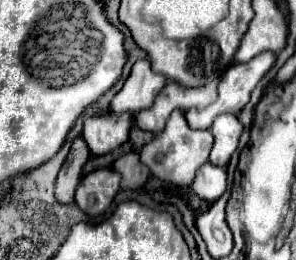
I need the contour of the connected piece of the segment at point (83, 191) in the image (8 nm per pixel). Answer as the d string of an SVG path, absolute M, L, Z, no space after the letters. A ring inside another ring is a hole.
M98 168L82 178L76 190L76 204L90 216L100 216L112 204L120 188L120 174L112 168Z

